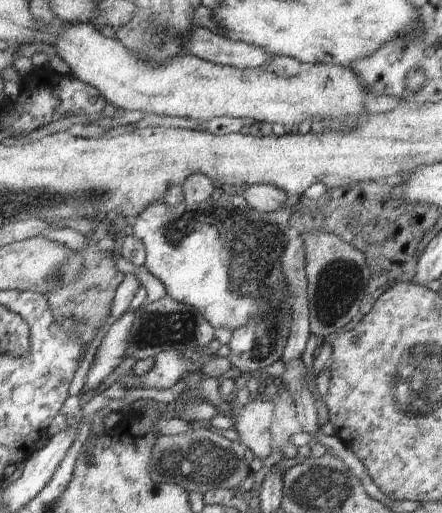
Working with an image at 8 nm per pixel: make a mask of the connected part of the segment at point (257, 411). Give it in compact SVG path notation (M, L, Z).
M236 389L228 397L223 397L232 407L232 415L229 417L234 423L233 429L246 449L250 449L258 459L266 459L272 451L270 424L274 404L257 399L240 405L234 401L234 393Z

